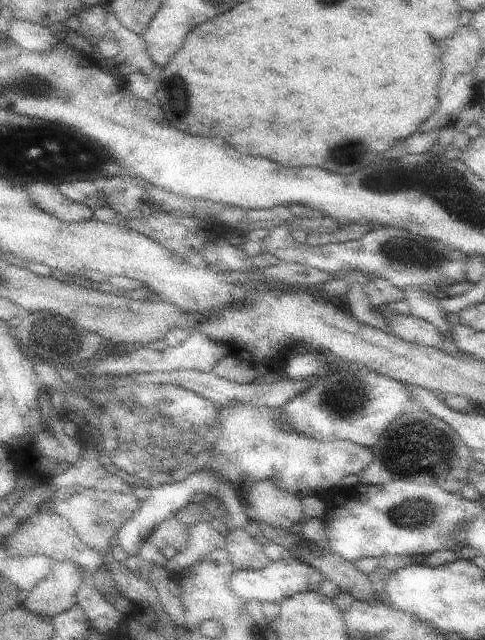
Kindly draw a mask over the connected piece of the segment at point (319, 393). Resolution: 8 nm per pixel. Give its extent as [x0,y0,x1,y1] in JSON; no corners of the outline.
[281,348,418,449]

